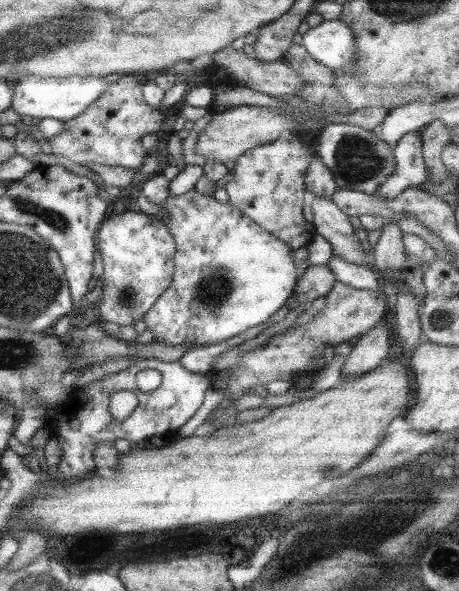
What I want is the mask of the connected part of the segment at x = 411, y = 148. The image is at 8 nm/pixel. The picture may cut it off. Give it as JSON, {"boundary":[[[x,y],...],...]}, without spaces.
{"boundary":[[[417,131],[406,133],[394,147],[394,172],[377,187],[375,195],[393,200],[407,187],[422,186],[430,180],[422,156],[422,139]]]}

